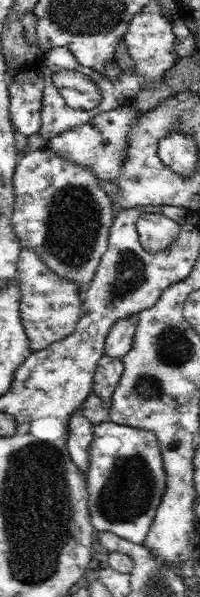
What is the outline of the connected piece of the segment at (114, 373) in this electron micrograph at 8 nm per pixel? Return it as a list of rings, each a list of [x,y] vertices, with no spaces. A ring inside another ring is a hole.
[[[104,354],[99,360],[93,379],[93,391],[111,403],[111,397],[123,374],[123,360]]]

